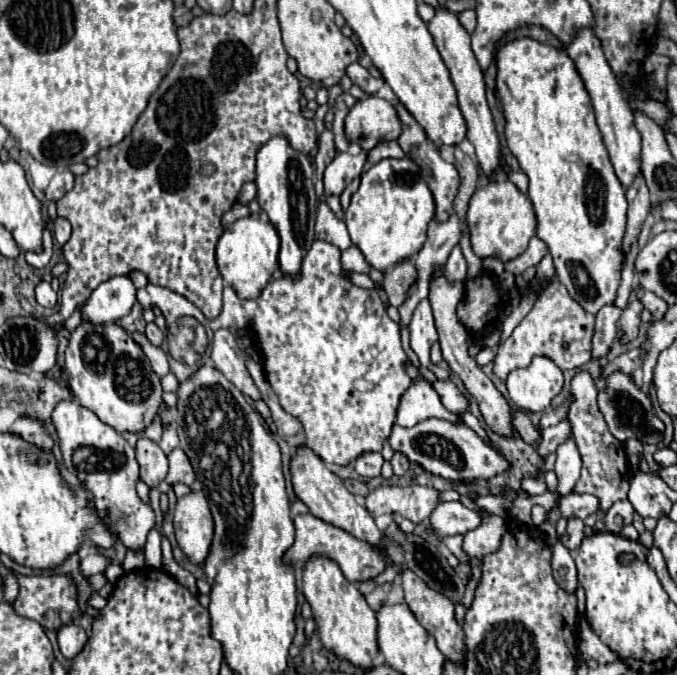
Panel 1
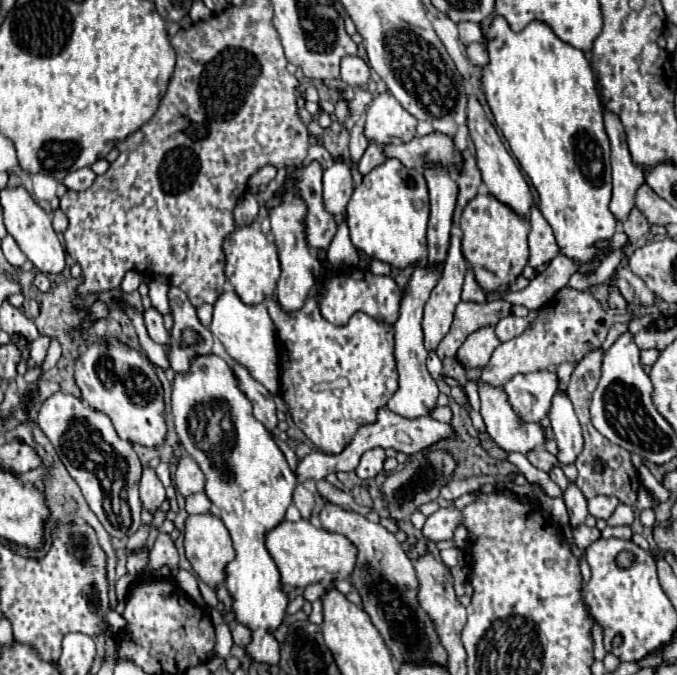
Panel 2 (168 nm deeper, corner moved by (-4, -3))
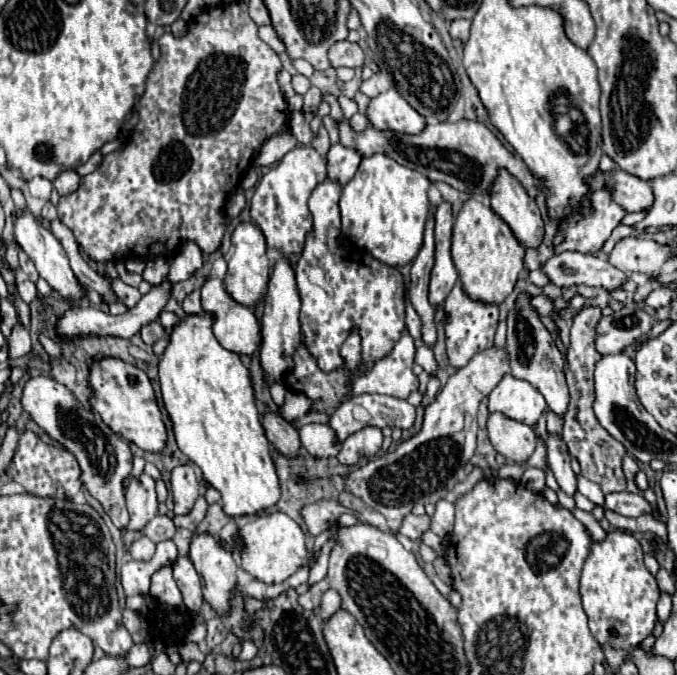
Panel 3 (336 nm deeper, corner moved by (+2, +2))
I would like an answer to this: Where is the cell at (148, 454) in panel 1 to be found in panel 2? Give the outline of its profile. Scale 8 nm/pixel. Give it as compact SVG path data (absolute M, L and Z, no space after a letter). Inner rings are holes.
M144 466L144 472L142 472L142 480L140 480L140 500L142 500L142 506L148 508L150 512L156 512L158 506L166 500L164 484L156 476L156 470L150 468L150 466Z

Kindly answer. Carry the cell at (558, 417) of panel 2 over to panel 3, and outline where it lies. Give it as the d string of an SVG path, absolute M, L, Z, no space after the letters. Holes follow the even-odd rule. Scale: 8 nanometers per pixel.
M520 291L512 309L506 315L506 353L508 353L508 363L510 363L510 375L512 377L522 377L524 381L528 381L532 387L536 387L546 403L548 409L564 415L568 409L568 387L566 387L566 379L564 379L564 369L562 369L562 355L558 351L558 347L554 345L554 339L550 335L550 331L544 327L544 323L540 321L540 315L536 313L536 309L532 307L532 295L526 291Z

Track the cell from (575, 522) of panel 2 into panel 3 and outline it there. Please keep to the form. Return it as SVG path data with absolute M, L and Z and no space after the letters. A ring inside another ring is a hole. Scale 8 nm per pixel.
M546 435L546 451L548 451L548 465L560 485L560 489L566 495L574 495L576 493L576 475L570 467L570 453L566 443L562 441L560 435Z

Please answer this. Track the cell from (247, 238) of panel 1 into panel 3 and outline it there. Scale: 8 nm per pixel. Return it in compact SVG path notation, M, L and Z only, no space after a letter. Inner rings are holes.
M238 223L230 237L230 247L224 251L224 261L228 265L224 285L234 301L244 307L254 307L260 297L266 293L268 285L268 257L266 257L266 239L254 223Z

